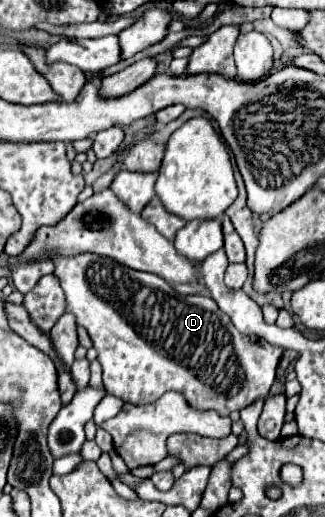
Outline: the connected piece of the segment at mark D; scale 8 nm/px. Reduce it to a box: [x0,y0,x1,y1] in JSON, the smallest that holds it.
[52,253,282,415]

